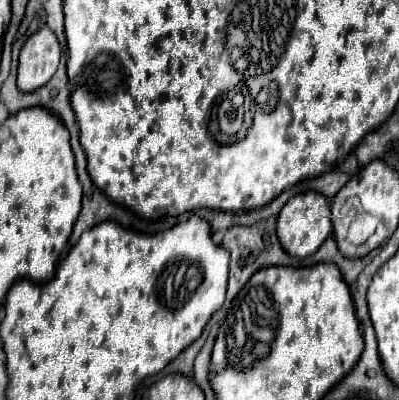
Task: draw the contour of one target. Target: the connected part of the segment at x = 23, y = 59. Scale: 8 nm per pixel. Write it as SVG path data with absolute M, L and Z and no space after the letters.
M44 26L32 34L22 46L18 60L18 90L34 92L54 76L60 60L60 44L56 34Z

